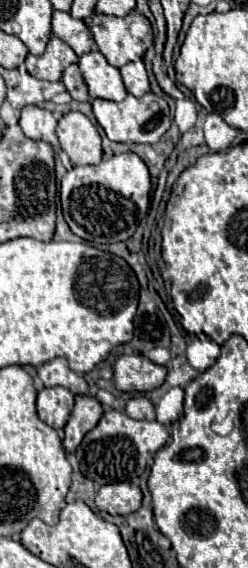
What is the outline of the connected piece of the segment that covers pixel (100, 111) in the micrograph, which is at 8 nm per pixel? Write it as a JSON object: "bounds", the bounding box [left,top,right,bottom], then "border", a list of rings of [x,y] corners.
{"bounds":[91,92,171,144],"border":[[[147,92],[139,98],[129,94],[123,102],[111,102],[111,100],[103,100],[103,98],[95,98],[91,104],[93,104],[93,114],[95,114],[97,122],[105,130],[107,138],[113,142],[155,144],[171,126],[169,104],[153,92]]]}

